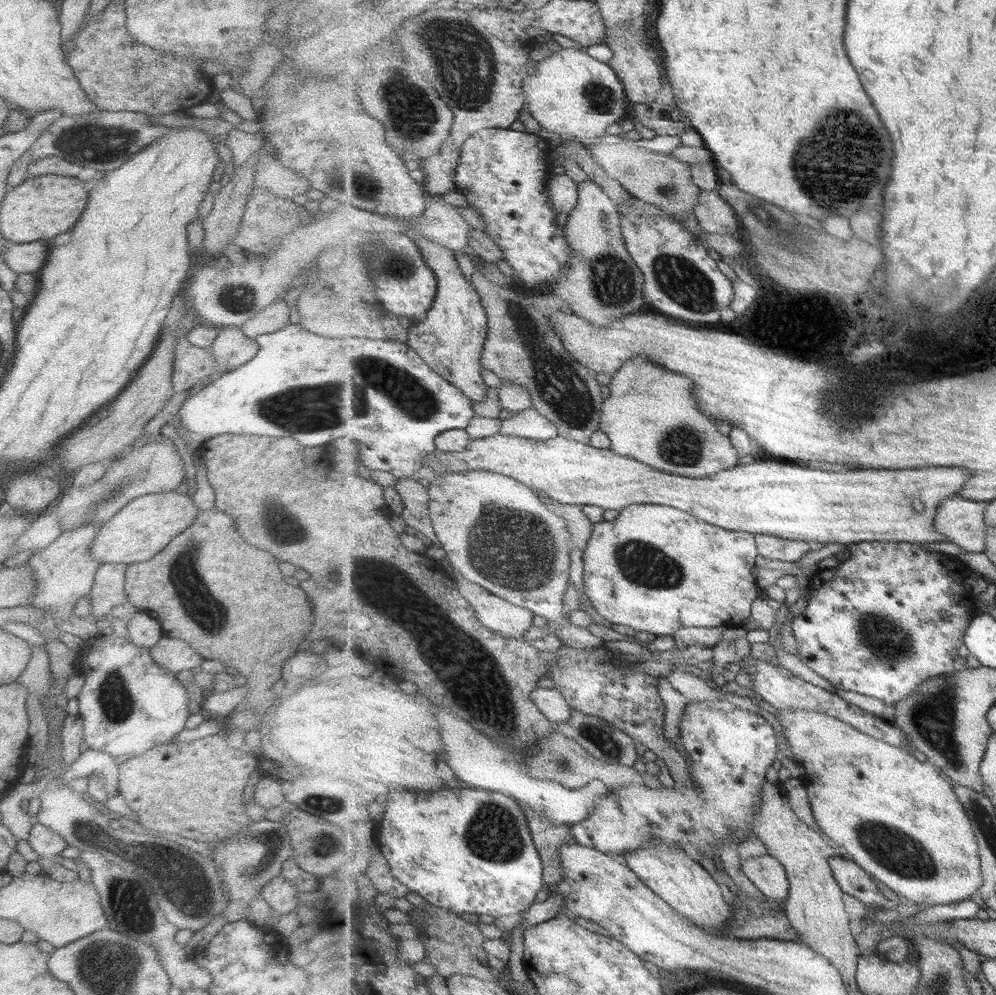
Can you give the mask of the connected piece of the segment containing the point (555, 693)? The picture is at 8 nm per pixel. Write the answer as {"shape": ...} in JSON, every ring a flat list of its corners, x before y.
{"shape":[[538,687,533,692,533,698,554,725,573,718,575,710,560,689]]}

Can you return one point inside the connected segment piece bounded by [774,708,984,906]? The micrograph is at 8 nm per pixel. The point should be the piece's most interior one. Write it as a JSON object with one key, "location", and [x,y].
{"location":[901,819]}

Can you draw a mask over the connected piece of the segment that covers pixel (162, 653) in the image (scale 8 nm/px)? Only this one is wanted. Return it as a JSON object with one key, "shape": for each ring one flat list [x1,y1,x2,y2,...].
{"shape":[[166,635,149,648,149,653,162,668,174,674,181,670,197,671,204,659,187,642]]}

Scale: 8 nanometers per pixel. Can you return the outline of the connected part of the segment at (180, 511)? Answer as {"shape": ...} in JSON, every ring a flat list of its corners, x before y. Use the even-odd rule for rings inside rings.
{"shape":[[180,492,148,494,124,506,95,536,90,556,102,563,138,563,152,559,175,536,184,532,198,516,199,509,193,498]]}

